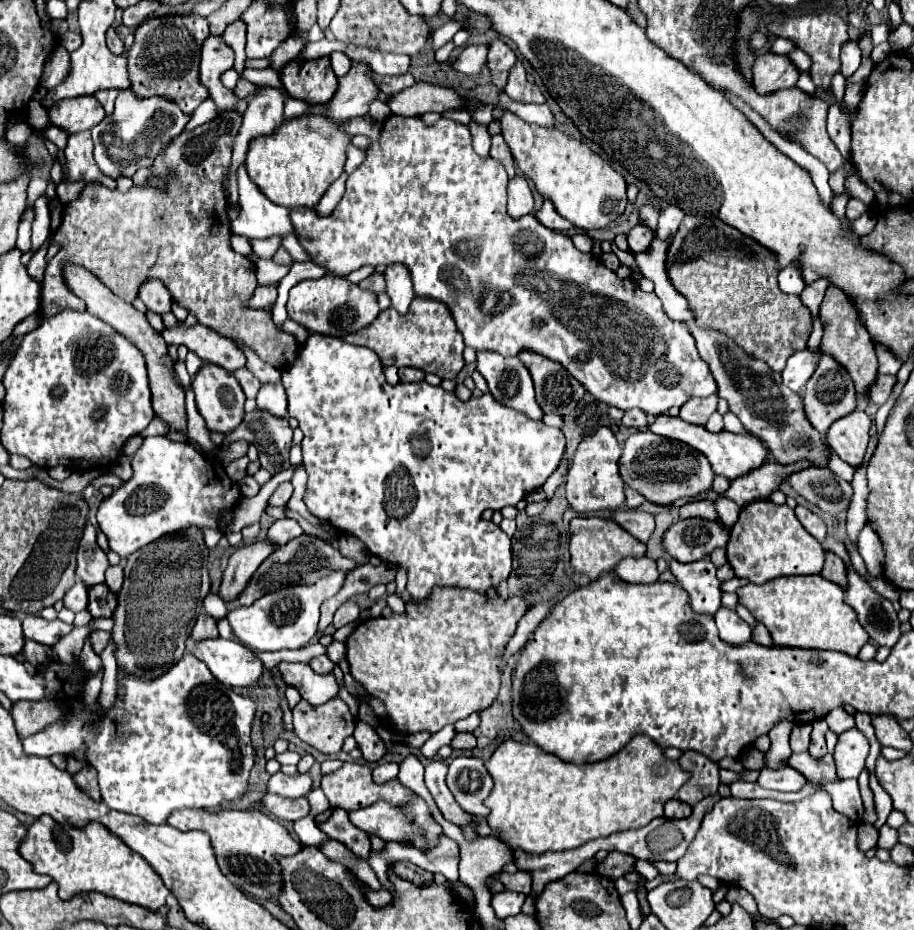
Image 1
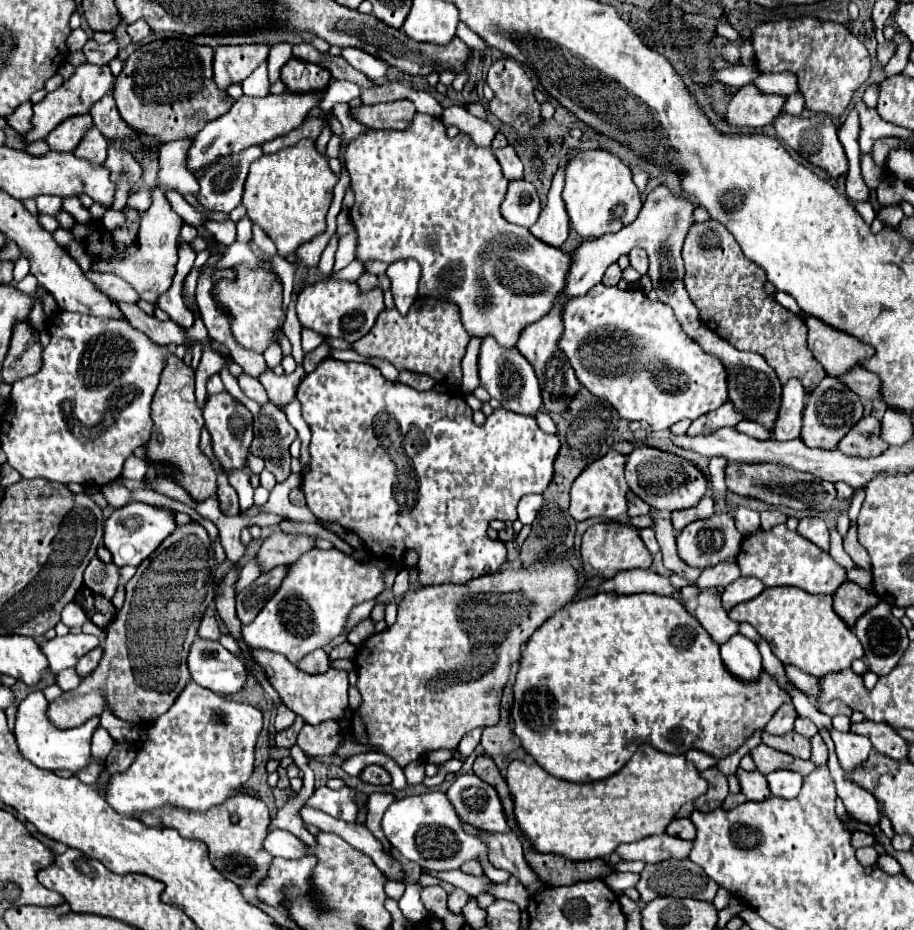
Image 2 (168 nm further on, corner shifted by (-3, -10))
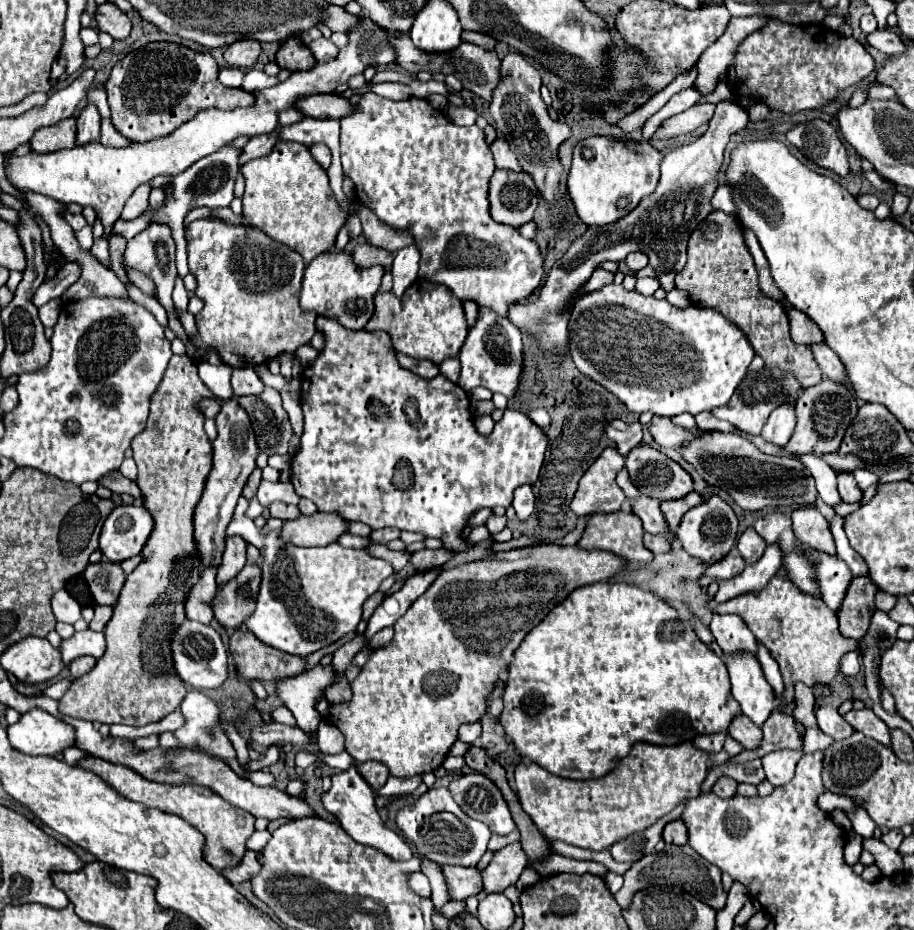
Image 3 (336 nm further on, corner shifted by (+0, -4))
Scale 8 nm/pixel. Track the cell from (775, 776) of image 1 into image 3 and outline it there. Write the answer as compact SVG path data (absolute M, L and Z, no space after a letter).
M776 750L762 758L762 766L766 772L766 778L772 786L782 786L792 780L796 764L800 760L800 750Z

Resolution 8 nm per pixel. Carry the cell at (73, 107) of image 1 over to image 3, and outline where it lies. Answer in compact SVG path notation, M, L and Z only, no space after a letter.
M66 118L54 126L40 128L30 140L30 150L36 154L48 154L74 146L76 146L76 118Z

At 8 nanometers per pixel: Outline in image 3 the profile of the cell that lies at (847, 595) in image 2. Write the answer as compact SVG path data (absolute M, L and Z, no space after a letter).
M858 576L852 580L844 604L838 612L840 620L840 634L852 640L862 640L868 626L872 612L876 610L874 606L874 596L876 596L876 584L868 576Z

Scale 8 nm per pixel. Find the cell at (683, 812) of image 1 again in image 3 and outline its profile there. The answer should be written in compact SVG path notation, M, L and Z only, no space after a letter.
M674 820L674 822L668 822L664 832L662 832L662 840L666 844L676 844L676 846L682 846L688 842L688 834L686 834L686 824L682 820Z

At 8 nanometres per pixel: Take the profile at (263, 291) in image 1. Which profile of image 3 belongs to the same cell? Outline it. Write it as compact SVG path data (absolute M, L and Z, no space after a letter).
M200 218L186 226L188 242L188 264L190 272L196 278L194 296L204 302L202 312L196 316L196 332L188 334L188 340L194 344L196 360L208 360L208 350L216 348L224 364L238 366L258 366L268 362L284 352L296 352L296 348L310 342L316 332L316 312L304 312L298 304L302 290L304 260L302 256L266 236L260 228L252 224L230 224L218 218Z

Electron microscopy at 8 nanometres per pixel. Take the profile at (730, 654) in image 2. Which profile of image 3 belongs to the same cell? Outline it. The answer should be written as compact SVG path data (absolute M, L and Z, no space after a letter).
M740 652L734 656L724 656L724 662L728 666L734 700L756 726L762 726L778 702L758 660Z

